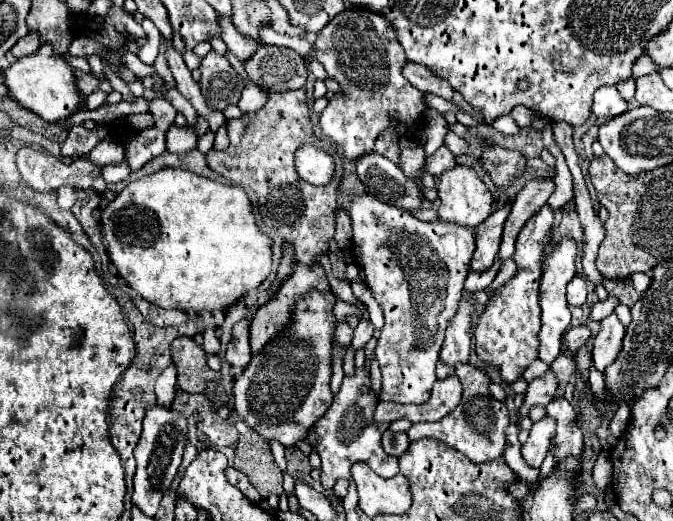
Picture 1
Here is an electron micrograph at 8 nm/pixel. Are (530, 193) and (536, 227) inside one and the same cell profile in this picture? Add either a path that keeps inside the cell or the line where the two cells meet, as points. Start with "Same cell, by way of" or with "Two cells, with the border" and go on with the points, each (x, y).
Two cells, with the border (513, 258), (516, 239), (524, 223), (527, 223), (528, 219), (534, 213), (537, 213), (542, 205), (547, 203)

